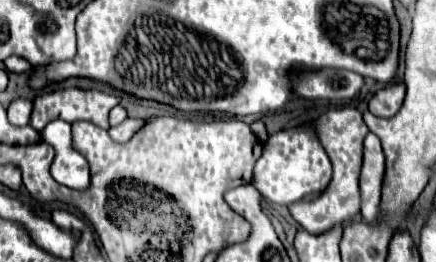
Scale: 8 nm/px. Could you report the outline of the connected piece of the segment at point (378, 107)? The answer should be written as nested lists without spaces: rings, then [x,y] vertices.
[[[391,84],[375,92],[375,96],[369,100],[369,112],[373,116],[389,118],[395,116],[403,104],[405,98],[405,84]]]

